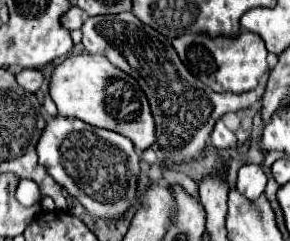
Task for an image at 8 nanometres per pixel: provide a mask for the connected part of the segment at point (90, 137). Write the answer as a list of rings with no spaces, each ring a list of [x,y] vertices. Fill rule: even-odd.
[[[55,117],[47,119],[45,133],[37,145],[37,155],[47,173],[59,181],[69,195],[77,197],[95,217],[117,219],[137,201],[135,187],[139,175],[139,153],[123,135],[91,127],[79,119]]]

